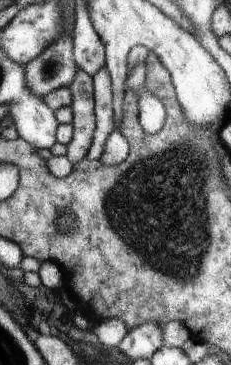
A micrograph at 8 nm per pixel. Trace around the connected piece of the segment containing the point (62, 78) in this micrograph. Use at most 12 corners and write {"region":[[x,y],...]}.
{"region":[[71,38],[52,42],[24,65],[39,96],[76,77]]}

